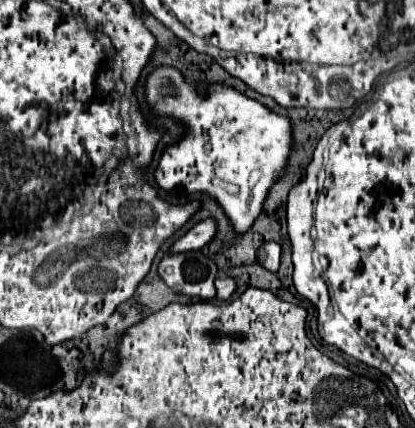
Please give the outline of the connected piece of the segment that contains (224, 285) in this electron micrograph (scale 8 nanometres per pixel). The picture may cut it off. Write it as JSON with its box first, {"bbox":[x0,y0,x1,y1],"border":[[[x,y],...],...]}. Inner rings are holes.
{"bbox":[215,276,235,300],"border":[[[227,276],[217,278],[215,288],[217,288],[217,300],[227,300],[235,290],[235,282],[233,282],[233,278],[227,278]]]}

